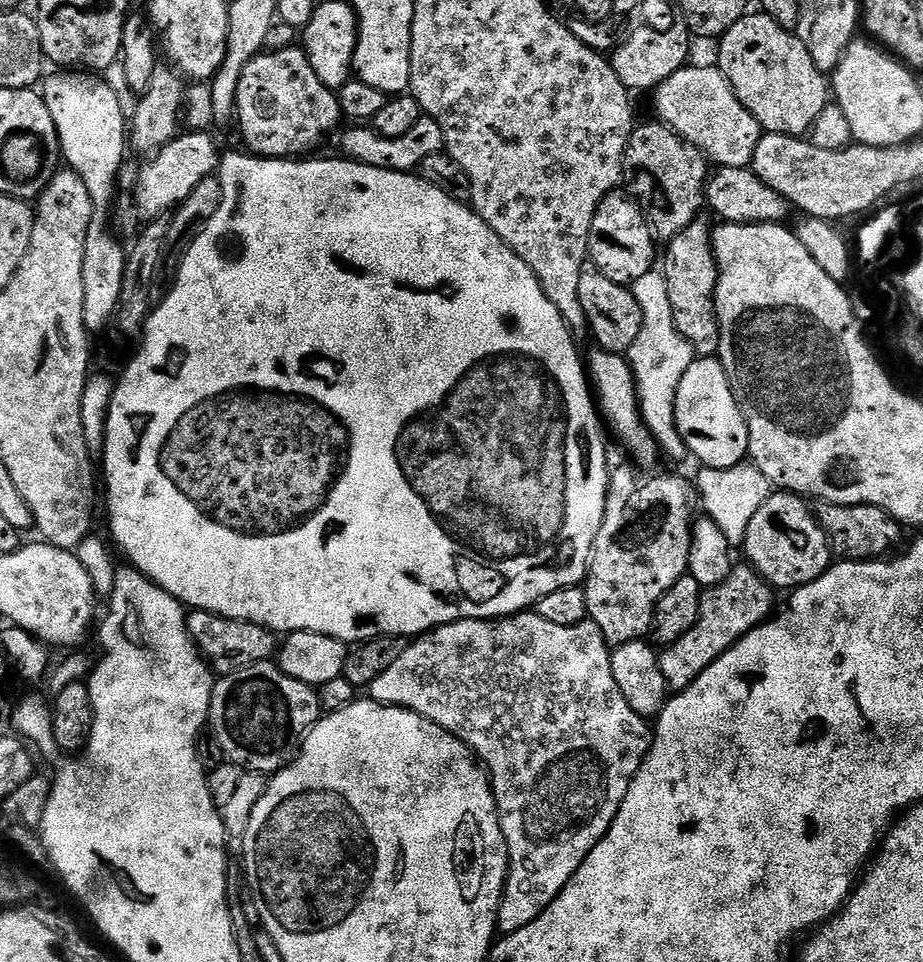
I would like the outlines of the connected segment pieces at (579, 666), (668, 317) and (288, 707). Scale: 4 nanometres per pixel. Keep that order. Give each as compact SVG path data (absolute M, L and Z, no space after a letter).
M525 610L515 616L505 616L498 620L459 620L453 624L444 624L430 632L417 636L407 645L402 654L370 687L371 699L379 704L389 704L395 708L405 708L425 716L430 722L442 726L450 734L459 738L466 747L472 749L477 760L486 769L492 781L492 793L496 799L496 809L500 815L502 834L508 843L508 877L504 883L504 896L500 899L500 909L496 919L496 927L507 934L522 930L522 926L530 926L534 918L538 918L558 898L560 891L574 878L578 866L598 846L598 842L610 830L618 810L628 793L628 787L638 774L644 759L648 757L648 749L654 739L650 724L643 716L639 716L630 708L623 697L618 682L614 680L611 669L612 652L604 640L602 630L591 618L574 626L557 626L554 622L546 622L546 618L536 615L535 611Z
M653 270L642 274L642 278L638 278L630 287L636 295L636 301L642 306L644 321L634 346L626 353L626 359L636 373L636 387L640 393L640 412L644 416L644 424L652 431L653 438L667 455L669 452L674 459L681 460L684 464L693 463L692 453L678 434L676 395L682 376L693 362L694 349L691 342L676 328L663 271Z
M275 663L255 664L246 670L238 670L229 676L219 677L212 685L212 701L208 711L208 724L222 742L227 759L249 772L275 774L292 763L304 747L304 739L310 734L322 715L320 693L298 678L290 678Z

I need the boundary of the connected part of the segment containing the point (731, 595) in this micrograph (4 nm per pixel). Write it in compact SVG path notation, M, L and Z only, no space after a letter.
M751 566L733 567L732 573L718 586L705 588L700 593L700 617L698 622L678 642L667 645L659 653L662 674L669 689L689 688L701 674L726 650L730 650L746 634L759 628L773 615L774 589Z

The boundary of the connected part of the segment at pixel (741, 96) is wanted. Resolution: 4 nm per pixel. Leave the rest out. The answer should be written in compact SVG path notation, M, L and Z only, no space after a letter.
M763 11L754 12L734 22L734 26L730 26L730 30L726 30L723 36L719 37L720 73L726 78L726 82L730 82L734 94L738 94L738 102L742 102L742 106L746 106L746 110L750 110L750 114L758 118L764 132L807 137L814 122L818 122L822 110L826 110L830 103L829 77L822 70L818 70L818 66L814 66L810 50L806 50L804 43L796 37L795 31L778 26L778 22L764 15Z

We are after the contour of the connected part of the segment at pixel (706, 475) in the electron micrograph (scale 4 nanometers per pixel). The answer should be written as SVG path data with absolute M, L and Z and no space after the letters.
M751 462L736 464L728 468L701 467L699 471L698 476L694 478L694 484L701 507L704 506L707 511L705 513L719 526L732 547L743 547L750 521L766 498L771 496L772 485Z

